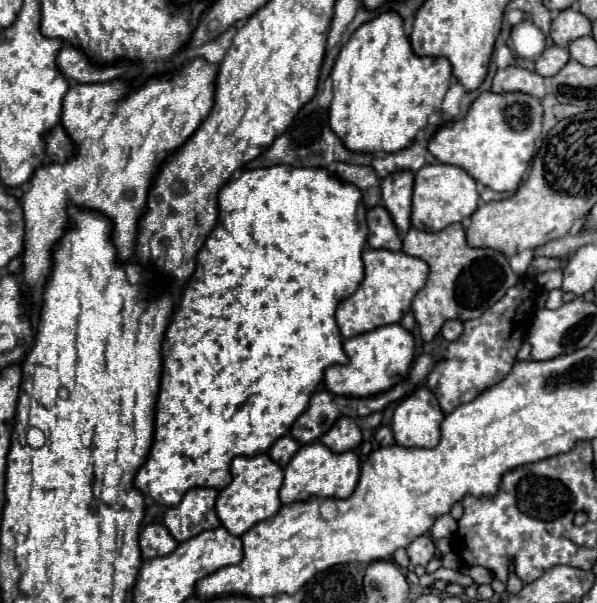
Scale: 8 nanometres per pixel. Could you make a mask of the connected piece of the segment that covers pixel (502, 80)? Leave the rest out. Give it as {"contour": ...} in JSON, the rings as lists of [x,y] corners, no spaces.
{"contour":[[[509,66],[505,70],[497,70],[493,78],[493,88],[491,92],[503,94],[503,92],[523,92],[531,94],[539,100],[543,100],[545,92],[545,80],[537,72],[529,72],[517,66]]]}

